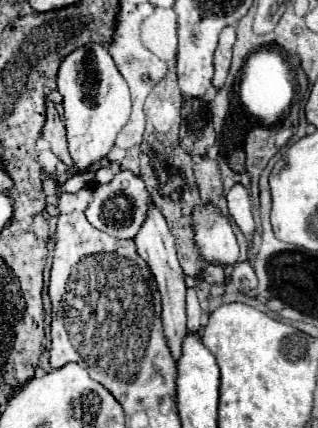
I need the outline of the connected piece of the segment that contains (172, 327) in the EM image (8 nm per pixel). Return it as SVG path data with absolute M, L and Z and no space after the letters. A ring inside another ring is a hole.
M153 205L153 209L149 209L149 217L145 219L145 225L141 225L137 237L135 237L135 245L137 245L137 253L139 257L149 265L153 279L157 283L157 289L161 293L161 301L163 301L163 331L167 337L167 343L171 347L173 357L177 359L181 355L181 341L187 333L185 327L185 273L177 261L175 255L175 239L165 223L165 217L161 215L161 211Z

